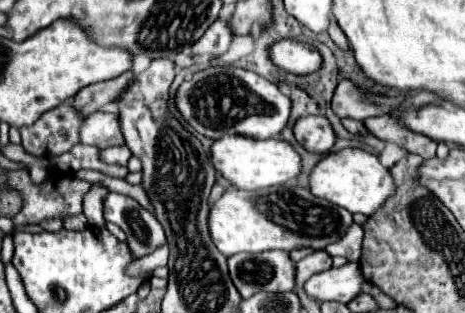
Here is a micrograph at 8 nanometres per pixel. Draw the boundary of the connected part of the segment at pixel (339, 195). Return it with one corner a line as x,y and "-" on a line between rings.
345,148
345,150
339,150
339,152
327,154
313,168
309,186
311,186
311,192
315,196
325,198
331,204
337,204
341,208
347,208
351,214
361,212
365,216
373,216
373,212
383,208
383,204
397,190
389,168
385,168
375,154
365,152
361,148

